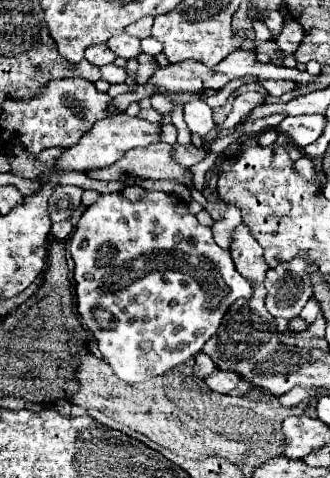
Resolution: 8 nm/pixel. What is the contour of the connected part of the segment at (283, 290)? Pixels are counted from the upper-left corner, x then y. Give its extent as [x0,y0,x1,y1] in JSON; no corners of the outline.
[266,257,312,319]

